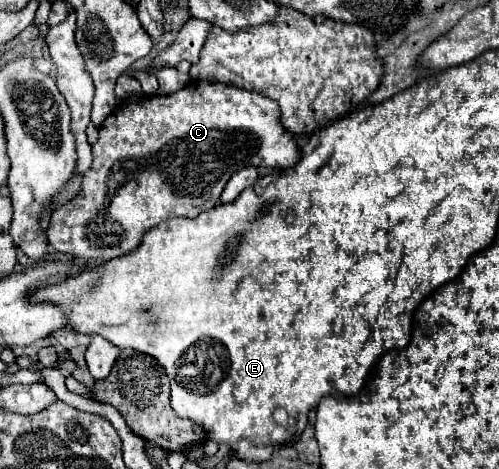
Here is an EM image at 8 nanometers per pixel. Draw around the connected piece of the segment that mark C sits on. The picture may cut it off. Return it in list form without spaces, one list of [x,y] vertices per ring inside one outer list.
[[[192,81],[176,93],[118,107],[100,127],[100,139],[92,145],[92,153],[94,165],[90,173],[84,173],[82,193],[56,209],[48,237],[52,249],[94,263],[134,251],[142,235],[164,219],[176,215],[194,217],[200,211],[216,207],[228,179],[238,169],[290,169],[300,159],[298,143],[284,129],[276,101],[254,91],[214,81]]]

